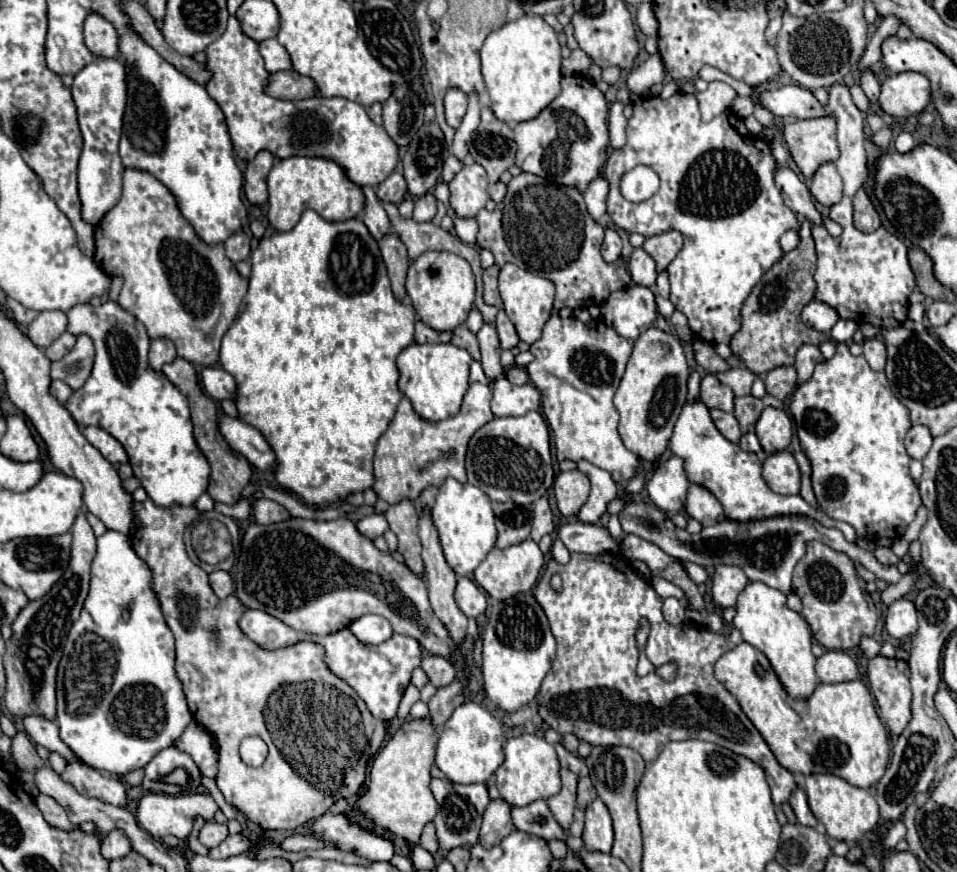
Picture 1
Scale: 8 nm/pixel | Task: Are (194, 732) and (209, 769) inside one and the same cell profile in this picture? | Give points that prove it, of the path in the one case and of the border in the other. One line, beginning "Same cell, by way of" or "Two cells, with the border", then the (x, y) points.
Same cell, by way of (209, 765)

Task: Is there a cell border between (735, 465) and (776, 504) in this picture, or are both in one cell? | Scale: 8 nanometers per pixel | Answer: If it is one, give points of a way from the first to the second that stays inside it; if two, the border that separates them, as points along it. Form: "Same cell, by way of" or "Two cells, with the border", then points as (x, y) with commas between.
Same cell, by way of (748, 493)

